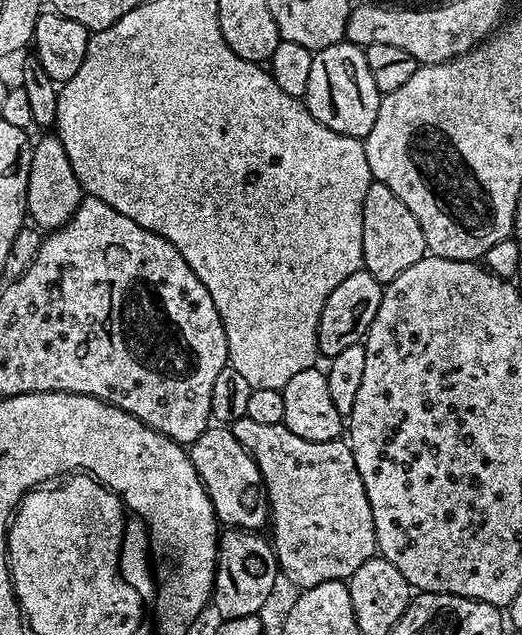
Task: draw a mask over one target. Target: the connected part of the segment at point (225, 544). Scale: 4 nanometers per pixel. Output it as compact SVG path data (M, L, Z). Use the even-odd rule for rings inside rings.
M225 529L220 532L217 541L217 576L213 582L212 606L217 606L218 616L221 619L231 617L247 617L256 615L262 609L261 606L269 599L277 579L279 583L279 568L277 566L277 555L273 552L272 542L264 539L264 534L255 531L242 531L240 529Z

